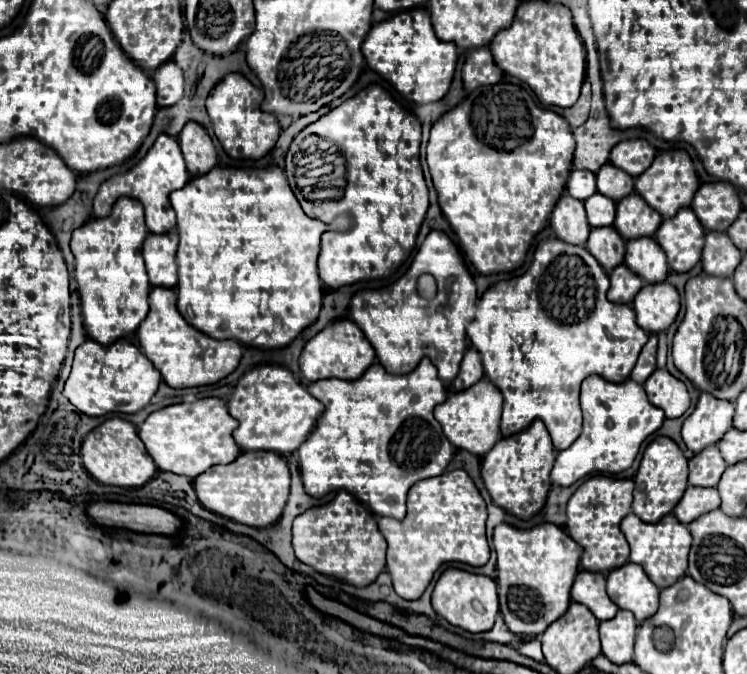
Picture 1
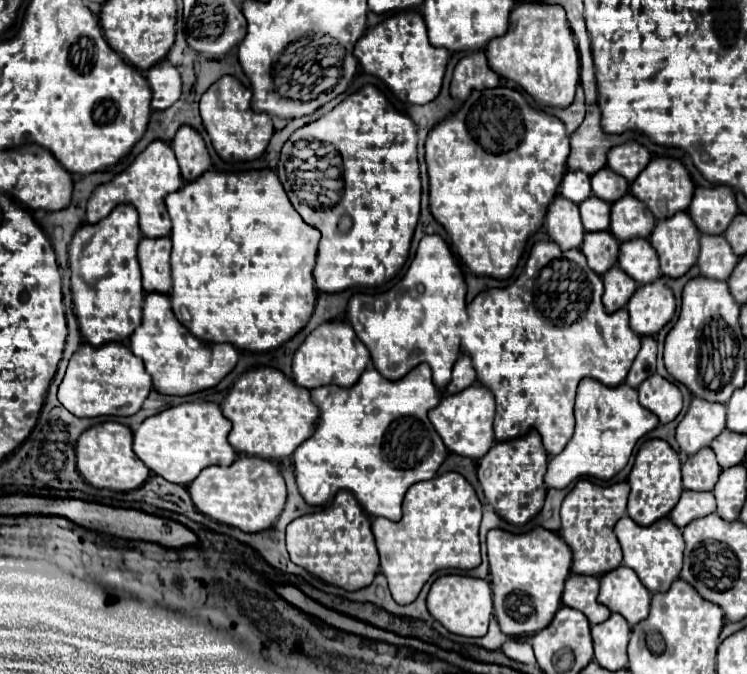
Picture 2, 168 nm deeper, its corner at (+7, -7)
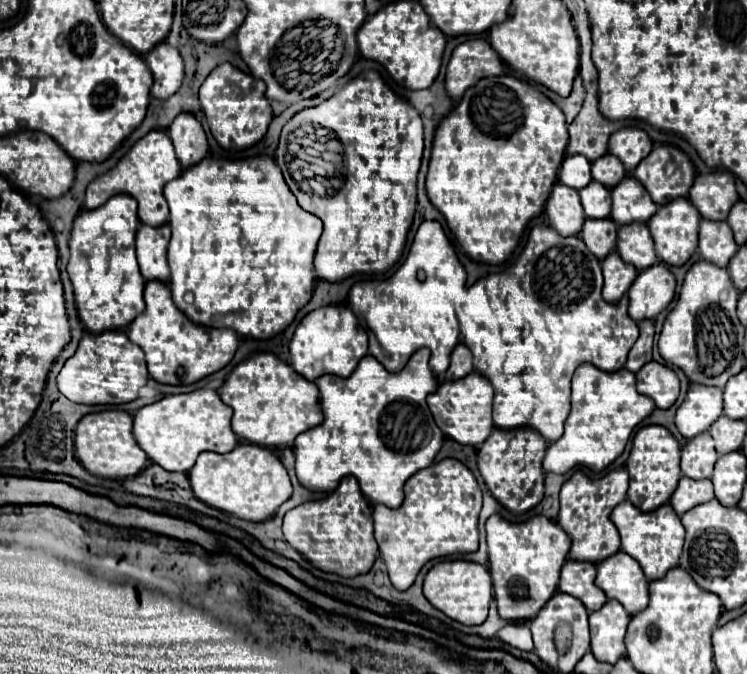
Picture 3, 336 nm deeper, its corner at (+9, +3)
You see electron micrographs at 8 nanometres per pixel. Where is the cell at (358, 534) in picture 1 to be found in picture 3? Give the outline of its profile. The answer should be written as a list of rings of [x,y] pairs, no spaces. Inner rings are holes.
[[[345,477],[339,489],[319,501],[307,501],[297,509],[285,513],[283,535],[285,541],[309,559],[317,569],[337,573],[341,577],[357,577],[371,569],[377,559],[377,543],[373,539],[373,507],[359,489],[355,477]]]

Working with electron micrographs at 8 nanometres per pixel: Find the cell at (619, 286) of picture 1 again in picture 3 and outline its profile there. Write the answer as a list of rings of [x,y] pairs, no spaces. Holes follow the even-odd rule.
[[[613,251],[603,259],[603,277],[605,277],[605,285],[603,285],[603,299],[609,303],[617,303],[627,289],[631,287],[631,283],[637,277],[637,269],[633,269],[633,265],[621,261],[619,253]]]

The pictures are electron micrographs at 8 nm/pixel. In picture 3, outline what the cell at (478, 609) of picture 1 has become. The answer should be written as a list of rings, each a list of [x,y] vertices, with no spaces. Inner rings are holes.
[[[441,561],[435,567],[431,567],[431,571],[427,573],[425,583],[423,583],[423,593],[435,609],[443,611],[453,621],[459,621],[463,625],[481,625],[487,619],[489,603],[493,599],[493,595],[491,595],[491,575],[479,563]]]

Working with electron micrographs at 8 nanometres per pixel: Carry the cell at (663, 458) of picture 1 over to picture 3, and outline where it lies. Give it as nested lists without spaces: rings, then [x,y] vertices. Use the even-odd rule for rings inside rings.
[[[647,425],[635,433],[633,449],[631,449],[631,455],[627,459],[627,471],[631,477],[627,497],[637,509],[653,511],[671,499],[671,495],[677,489],[677,483],[681,479],[679,457],[681,457],[679,443],[665,427]]]

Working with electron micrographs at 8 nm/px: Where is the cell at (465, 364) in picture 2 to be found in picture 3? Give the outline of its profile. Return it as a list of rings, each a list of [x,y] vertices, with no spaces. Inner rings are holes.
[[[459,343],[451,353],[451,365],[449,365],[447,373],[453,379],[461,379],[461,377],[469,375],[471,371],[473,371],[473,355],[469,353],[469,349],[463,343]]]

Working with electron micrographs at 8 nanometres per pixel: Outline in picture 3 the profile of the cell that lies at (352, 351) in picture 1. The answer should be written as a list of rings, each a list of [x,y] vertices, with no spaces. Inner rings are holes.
[[[327,305],[303,317],[289,343],[289,352],[293,369],[309,381],[315,381],[325,373],[337,377],[349,377],[355,371],[357,363],[367,355],[368,337],[349,307]]]

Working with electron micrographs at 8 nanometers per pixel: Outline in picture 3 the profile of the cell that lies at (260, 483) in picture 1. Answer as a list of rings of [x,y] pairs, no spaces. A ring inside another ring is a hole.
[[[251,443],[237,445],[225,455],[201,453],[189,471],[189,481],[199,501],[245,521],[265,521],[273,517],[279,505],[293,493],[290,477],[278,456],[267,447]]]

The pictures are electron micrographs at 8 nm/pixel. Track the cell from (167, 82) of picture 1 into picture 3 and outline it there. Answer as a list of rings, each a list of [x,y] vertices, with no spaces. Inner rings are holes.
[[[163,41],[145,55],[145,61],[155,79],[151,87],[151,95],[155,99],[171,97],[181,87],[183,81],[183,59],[179,51]]]

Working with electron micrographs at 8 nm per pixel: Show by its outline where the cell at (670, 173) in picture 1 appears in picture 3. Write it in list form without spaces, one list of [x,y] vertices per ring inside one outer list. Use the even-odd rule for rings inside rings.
[[[655,147],[635,169],[635,179],[649,191],[653,203],[667,205],[677,197],[685,197],[693,185],[695,169],[689,157],[677,147]]]

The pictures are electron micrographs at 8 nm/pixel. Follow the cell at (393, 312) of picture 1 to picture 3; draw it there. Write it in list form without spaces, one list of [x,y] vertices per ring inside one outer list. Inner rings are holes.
[[[423,221],[407,259],[393,273],[393,277],[385,281],[361,281],[349,291],[351,311],[366,329],[368,353],[381,361],[387,371],[401,371],[417,349],[429,347],[433,373],[439,375],[447,371],[453,347],[463,343],[455,313],[457,316],[459,307],[465,303],[465,281],[467,273],[459,263],[443,227],[437,221]],[[457,293],[460,296],[453,309],[453,297]]]

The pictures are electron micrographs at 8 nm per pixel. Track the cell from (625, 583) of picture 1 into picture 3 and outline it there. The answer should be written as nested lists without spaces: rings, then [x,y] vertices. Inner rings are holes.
[[[623,551],[597,565],[595,585],[607,595],[607,599],[619,601],[629,615],[637,615],[649,603],[649,581],[639,563]]]

